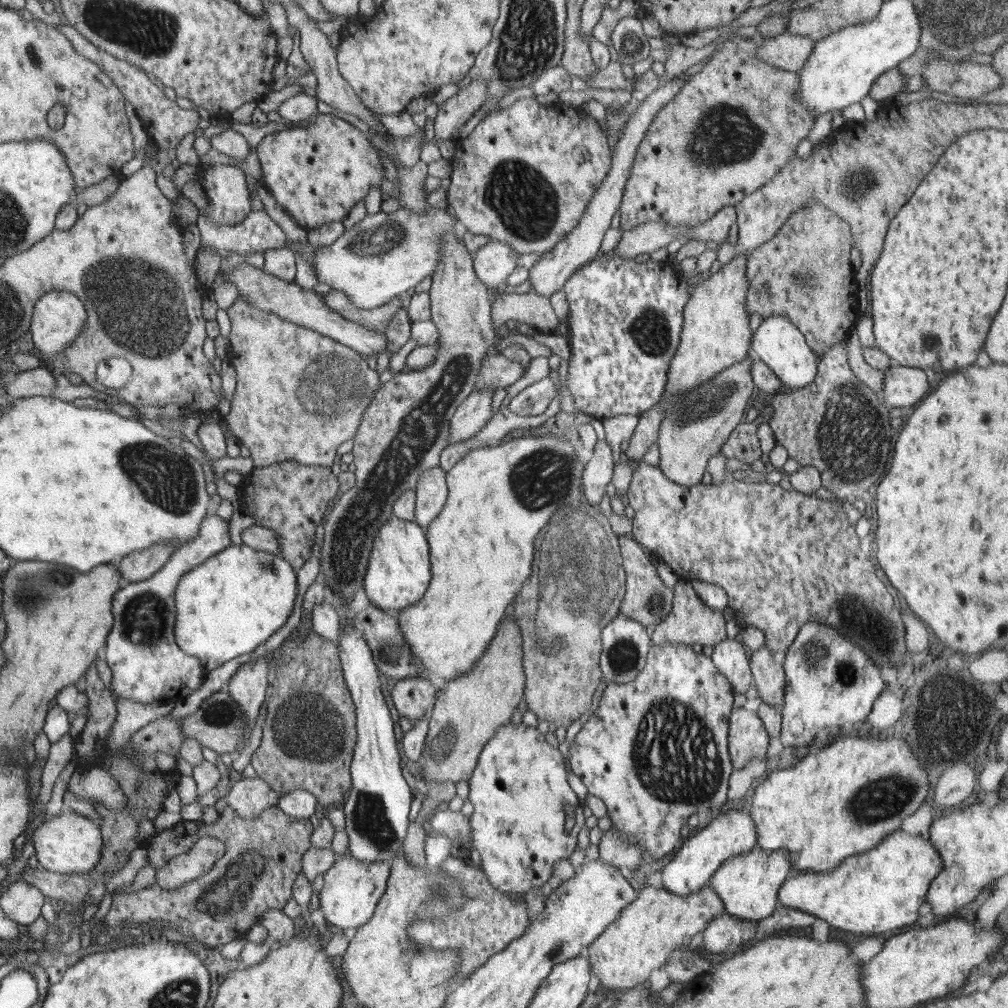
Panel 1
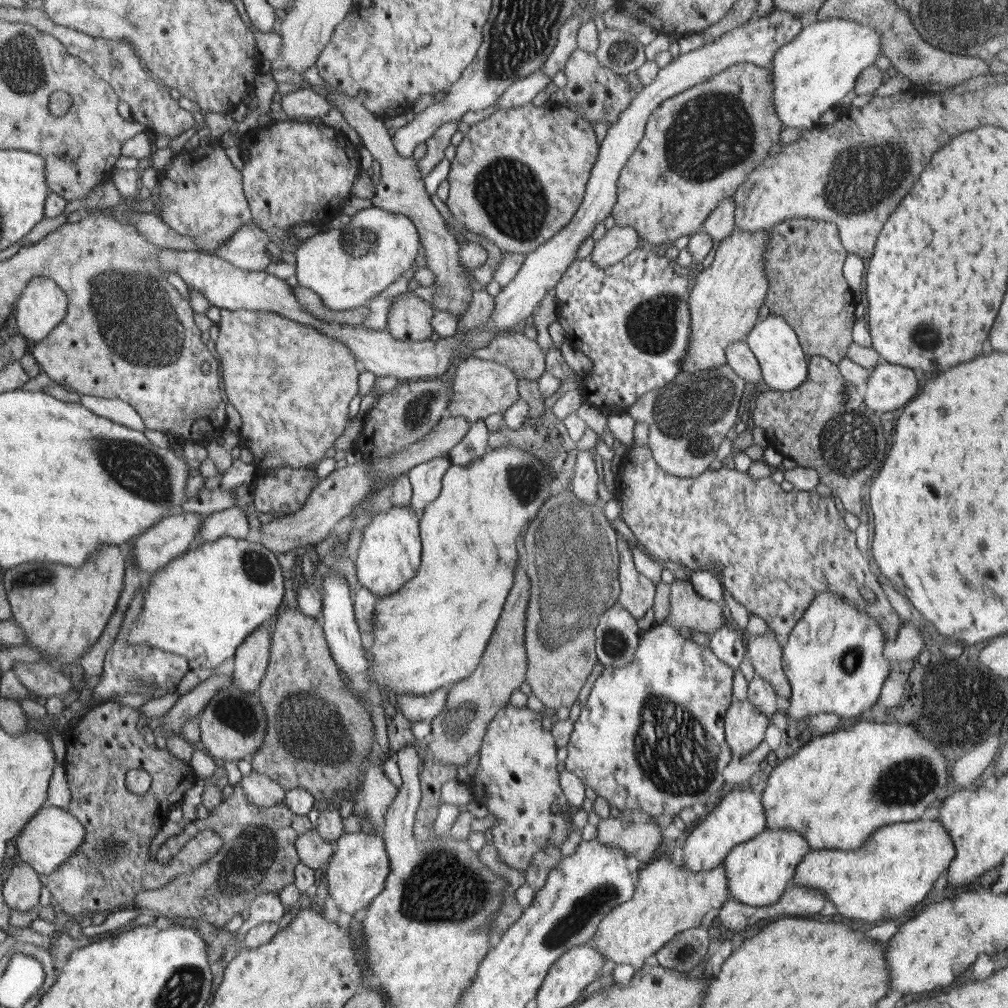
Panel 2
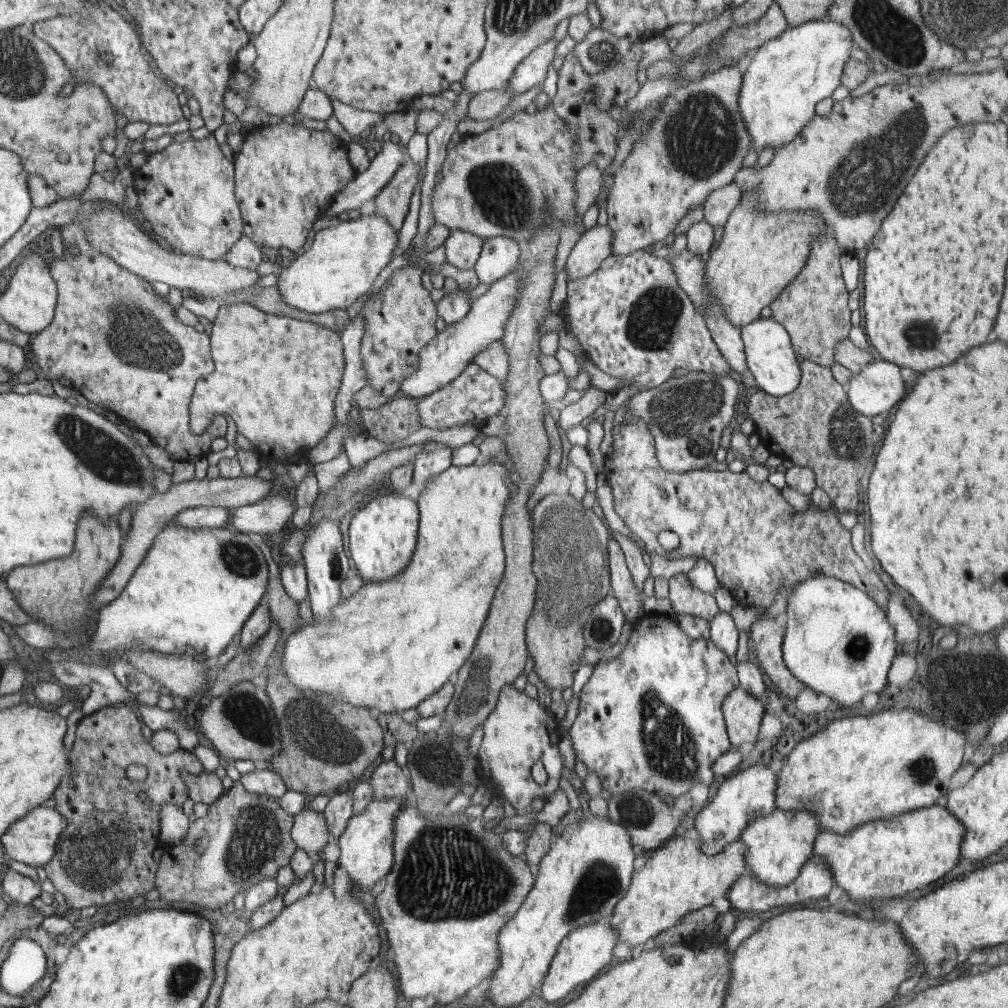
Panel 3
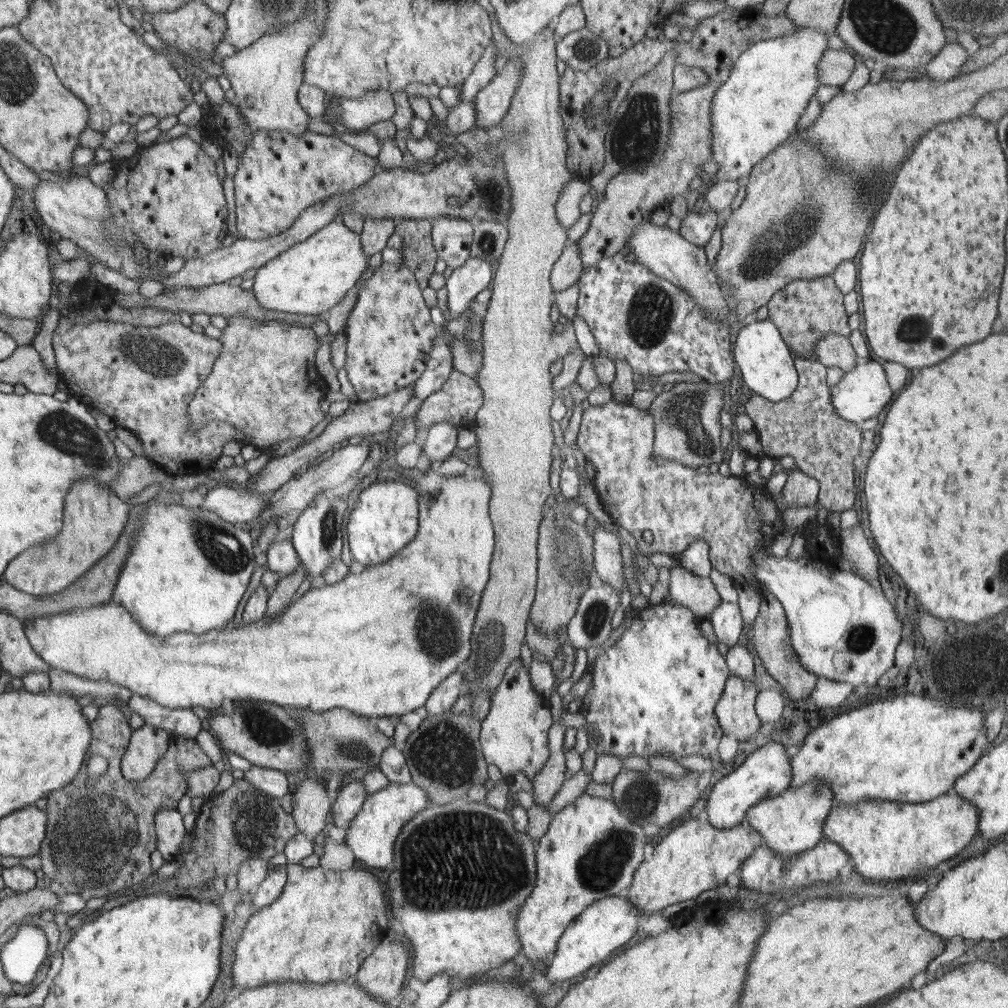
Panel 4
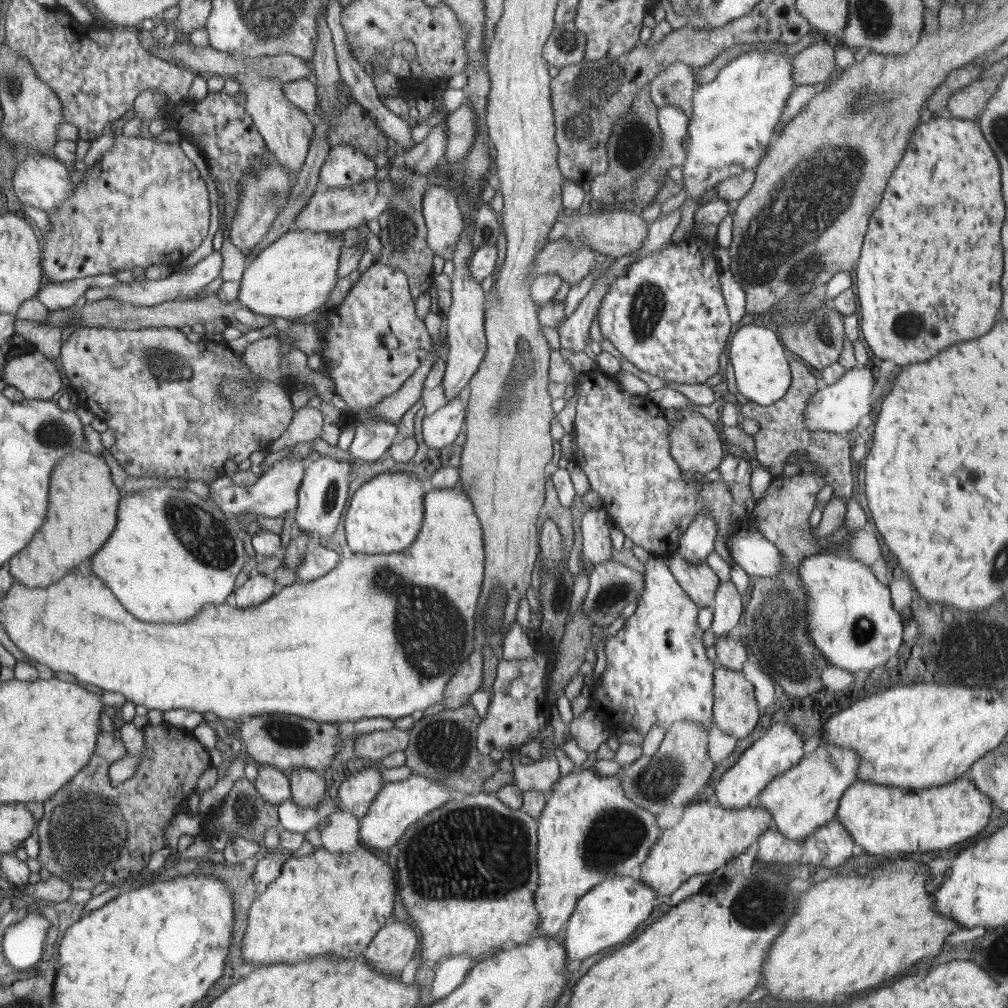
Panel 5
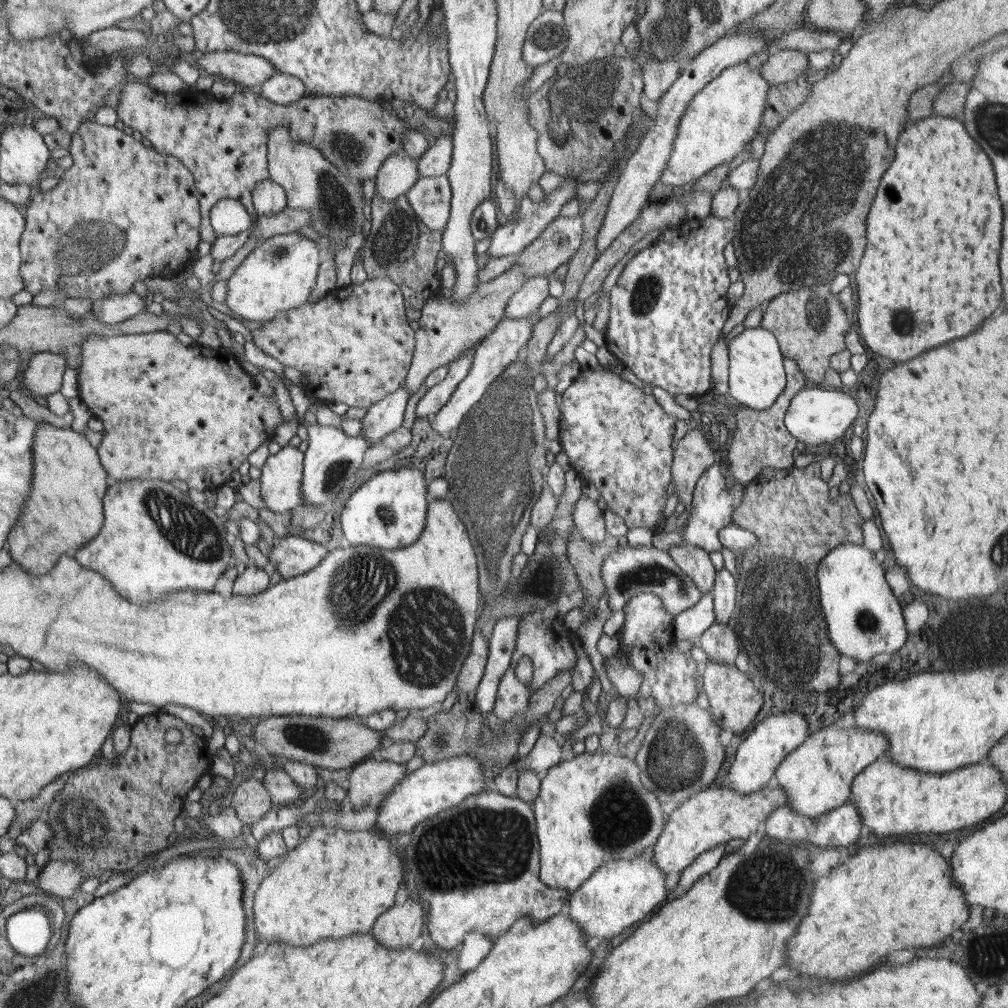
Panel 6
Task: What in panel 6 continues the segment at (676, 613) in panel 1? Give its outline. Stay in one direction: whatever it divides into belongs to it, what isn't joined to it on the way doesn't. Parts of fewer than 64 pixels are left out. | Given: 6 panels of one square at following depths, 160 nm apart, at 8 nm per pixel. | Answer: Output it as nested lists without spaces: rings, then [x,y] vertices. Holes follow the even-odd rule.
[[[686,542],[668,548],[668,551],[673,561],[693,580],[702,595],[711,592],[717,570],[703,548]]]

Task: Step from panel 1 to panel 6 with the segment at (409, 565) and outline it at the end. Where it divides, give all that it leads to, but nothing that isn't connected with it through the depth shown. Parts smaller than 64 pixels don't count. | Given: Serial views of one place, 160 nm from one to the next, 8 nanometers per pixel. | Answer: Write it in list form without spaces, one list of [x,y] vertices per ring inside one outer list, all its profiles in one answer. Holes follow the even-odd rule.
[[[412,468],[374,474],[356,492],[347,494],[340,515],[343,536],[351,544],[366,544],[384,550],[396,550],[414,544],[425,527],[429,505],[427,486],[422,472]]]

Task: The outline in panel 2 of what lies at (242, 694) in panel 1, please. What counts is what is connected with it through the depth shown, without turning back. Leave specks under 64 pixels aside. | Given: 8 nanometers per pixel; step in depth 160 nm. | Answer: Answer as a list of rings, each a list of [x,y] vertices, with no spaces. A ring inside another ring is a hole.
[[[259,626],[237,649],[233,663],[233,685],[240,691],[258,692],[260,680],[268,668],[270,656],[270,631]]]

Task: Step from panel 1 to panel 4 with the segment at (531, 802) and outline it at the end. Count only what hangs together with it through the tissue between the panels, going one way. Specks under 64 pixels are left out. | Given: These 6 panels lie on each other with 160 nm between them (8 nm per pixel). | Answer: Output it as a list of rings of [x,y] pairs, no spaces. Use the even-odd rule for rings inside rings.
[[[516,659],[511,662],[500,685],[496,687],[495,694],[491,696],[490,712],[481,722],[479,741],[484,759],[488,765],[496,766],[504,778],[510,781],[519,774],[524,774],[529,780],[533,780],[537,770],[540,770],[550,759],[548,735],[550,727],[553,726],[550,702],[546,697],[536,692],[536,689],[535,684],[524,673],[522,660]]]

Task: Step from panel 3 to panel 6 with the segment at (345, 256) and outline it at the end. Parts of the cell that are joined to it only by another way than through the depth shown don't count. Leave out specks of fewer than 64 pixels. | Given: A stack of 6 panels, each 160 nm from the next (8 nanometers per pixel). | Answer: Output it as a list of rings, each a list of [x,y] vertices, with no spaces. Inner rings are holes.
[[[298,233],[274,236],[258,242],[256,248],[228,279],[225,305],[222,308],[229,308],[240,318],[266,321],[272,320],[277,313],[304,306],[308,303],[312,289],[316,287],[316,277],[318,277],[323,257],[325,255],[315,242]]]

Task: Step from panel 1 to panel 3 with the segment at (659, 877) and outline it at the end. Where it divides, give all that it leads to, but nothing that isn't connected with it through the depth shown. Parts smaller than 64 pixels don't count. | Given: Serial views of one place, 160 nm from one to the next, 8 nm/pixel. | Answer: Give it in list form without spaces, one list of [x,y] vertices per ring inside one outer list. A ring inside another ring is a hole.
[[[762,764],[728,776],[718,788],[716,796],[710,797],[707,805],[699,809],[695,816],[696,830],[700,833],[699,838],[703,840],[701,851],[704,854],[718,854],[728,843],[739,840],[739,836],[753,820],[776,809],[776,787],[776,773]]]

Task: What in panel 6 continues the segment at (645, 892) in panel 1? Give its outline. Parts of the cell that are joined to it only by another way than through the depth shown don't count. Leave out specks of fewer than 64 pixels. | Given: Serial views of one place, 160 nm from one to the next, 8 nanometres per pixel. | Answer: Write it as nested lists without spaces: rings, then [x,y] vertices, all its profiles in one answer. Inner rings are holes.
[[[773,781],[750,794],[740,794],[728,787],[706,787],[692,798],[674,805],[675,809],[666,817],[663,832],[651,848],[653,862],[666,875],[682,872],[700,854],[719,844],[726,844],[734,838],[747,840],[756,833],[760,822],[766,821],[774,810],[786,804],[786,793]]]

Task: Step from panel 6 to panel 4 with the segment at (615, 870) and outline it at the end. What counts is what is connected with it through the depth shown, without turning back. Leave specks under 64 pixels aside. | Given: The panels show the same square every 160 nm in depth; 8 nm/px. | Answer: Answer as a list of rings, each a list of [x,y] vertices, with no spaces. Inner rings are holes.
[[[609,896],[593,902],[577,919],[566,927],[560,937],[554,956],[546,968],[546,978],[553,986],[571,978],[581,979],[582,974],[594,964],[606,962],[616,948],[624,946],[632,938],[638,928],[641,912],[624,897]]]

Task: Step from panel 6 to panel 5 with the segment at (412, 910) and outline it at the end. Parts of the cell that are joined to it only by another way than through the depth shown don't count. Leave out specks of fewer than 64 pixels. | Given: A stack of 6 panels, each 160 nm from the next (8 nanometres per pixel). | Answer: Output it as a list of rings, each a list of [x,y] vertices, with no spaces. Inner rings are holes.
[[[390,920],[376,933],[363,956],[377,972],[400,977],[404,966],[413,958],[416,946],[418,938],[414,929]]]

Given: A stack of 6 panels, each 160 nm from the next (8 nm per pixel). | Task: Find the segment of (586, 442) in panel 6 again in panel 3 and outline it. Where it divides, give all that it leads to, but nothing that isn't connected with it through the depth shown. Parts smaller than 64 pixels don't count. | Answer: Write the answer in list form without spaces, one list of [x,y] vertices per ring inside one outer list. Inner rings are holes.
[[[638,416],[613,426],[612,452],[606,455],[605,474],[614,496],[614,508],[626,526],[643,542],[647,552],[659,555],[670,553],[658,543],[658,534],[670,530],[678,534],[679,547],[671,554],[675,558],[702,557],[710,561],[720,585],[731,592],[738,604],[744,607],[774,604],[778,590],[792,594],[803,580],[817,574],[837,578],[863,590],[887,613],[890,594],[874,569],[869,570],[853,549],[851,532],[842,526],[838,513],[831,509],[819,509],[808,502],[804,510],[795,510],[785,499],[781,490],[766,481],[758,484],[745,471],[734,473],[714,471],[708,468],[676,473],[660,466],[655,455],[655,440],[647,424]]]

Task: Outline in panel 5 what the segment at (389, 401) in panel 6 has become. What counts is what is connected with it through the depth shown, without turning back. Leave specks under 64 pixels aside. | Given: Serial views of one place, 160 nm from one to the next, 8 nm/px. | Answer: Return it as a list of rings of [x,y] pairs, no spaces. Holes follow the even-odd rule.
[[[369,418],[355,427],[355,437],[347,454],[362,461],[374,462],[383,460],[383,454],[399,439],[396,424],[385,420]]]

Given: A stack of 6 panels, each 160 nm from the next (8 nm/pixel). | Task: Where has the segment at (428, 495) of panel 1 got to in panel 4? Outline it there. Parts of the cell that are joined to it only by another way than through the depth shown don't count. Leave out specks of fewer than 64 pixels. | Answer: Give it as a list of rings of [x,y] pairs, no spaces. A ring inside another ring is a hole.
[[[438,422],[429,427],[421,452],[428,458],[429,464],[440,464],[450,456],[456,449],[456,438],[460,427],[448,424],[447,422]]]

